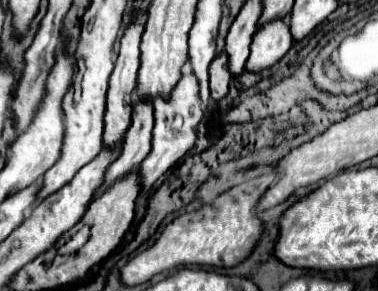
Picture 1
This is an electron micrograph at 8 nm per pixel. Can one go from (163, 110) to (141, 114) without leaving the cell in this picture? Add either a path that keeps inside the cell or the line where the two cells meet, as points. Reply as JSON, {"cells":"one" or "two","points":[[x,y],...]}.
{"cells":"two","points":[[139,169],[140,164],[144,161],[144,158],[150,153],[151,150],[152,130],[155,124],[153,102],[151,101],[151,99]]}

